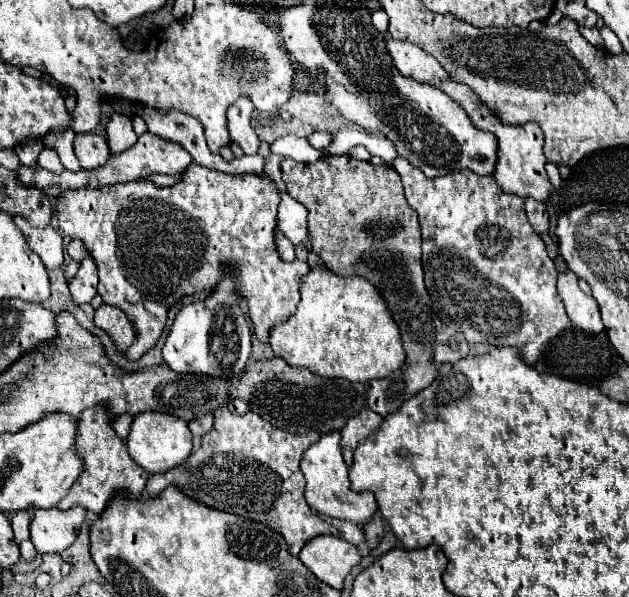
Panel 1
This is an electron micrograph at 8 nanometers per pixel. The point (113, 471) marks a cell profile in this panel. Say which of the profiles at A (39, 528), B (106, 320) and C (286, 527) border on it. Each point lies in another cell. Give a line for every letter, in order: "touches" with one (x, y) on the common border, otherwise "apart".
A: touches (75, 505)
B: apart
C: touches (146, 484)

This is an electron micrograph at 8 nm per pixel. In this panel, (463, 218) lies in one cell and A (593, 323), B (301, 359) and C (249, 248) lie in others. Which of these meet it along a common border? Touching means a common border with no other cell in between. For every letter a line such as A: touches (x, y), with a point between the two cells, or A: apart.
A: touches (562, 301)
B: apart
C: apart

